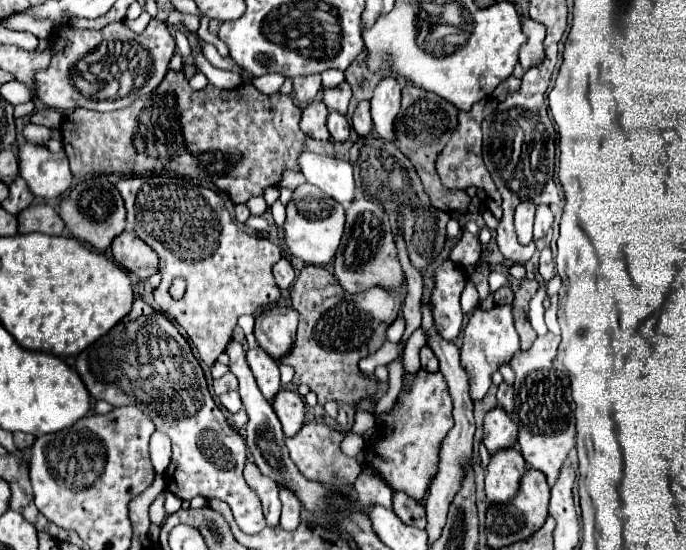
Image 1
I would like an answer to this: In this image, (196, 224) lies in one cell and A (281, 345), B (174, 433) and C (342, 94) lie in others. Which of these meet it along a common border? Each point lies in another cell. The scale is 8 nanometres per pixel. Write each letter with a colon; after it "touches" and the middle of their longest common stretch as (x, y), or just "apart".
A: touches (264, 308)
B: touches (196, 354)
C: apart

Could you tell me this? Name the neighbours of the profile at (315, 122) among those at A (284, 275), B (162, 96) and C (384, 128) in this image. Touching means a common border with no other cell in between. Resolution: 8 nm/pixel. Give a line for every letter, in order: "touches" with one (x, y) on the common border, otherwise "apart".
A: apart
B: touches (301, 128)
C: apart

